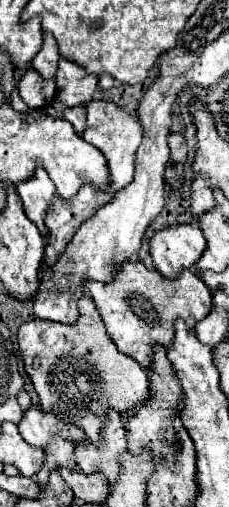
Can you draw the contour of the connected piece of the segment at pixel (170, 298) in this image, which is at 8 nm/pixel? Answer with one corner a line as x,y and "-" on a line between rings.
126,261
110,283
86,281
84,291
90,291
106,325
106,333
116,343
118,351
134,357
146,369
152,363
152,343
164,347
172,343
176,319
184,319
188,327
194,327
212,309
210,289
190,269
180,271
178,279
166,279
140,261

